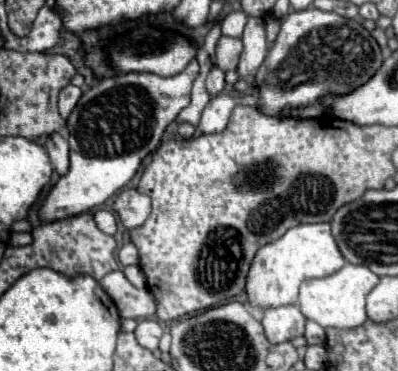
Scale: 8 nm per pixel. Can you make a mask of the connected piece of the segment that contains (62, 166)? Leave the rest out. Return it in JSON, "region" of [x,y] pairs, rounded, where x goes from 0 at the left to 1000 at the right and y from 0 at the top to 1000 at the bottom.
{"region":[[[131,361],[116,383],[116,404],[121,404],[121,420],[141,453],[141,464],[151,474],[161,474],[171,464],[171,383],[151,367],[151,361]]]}

